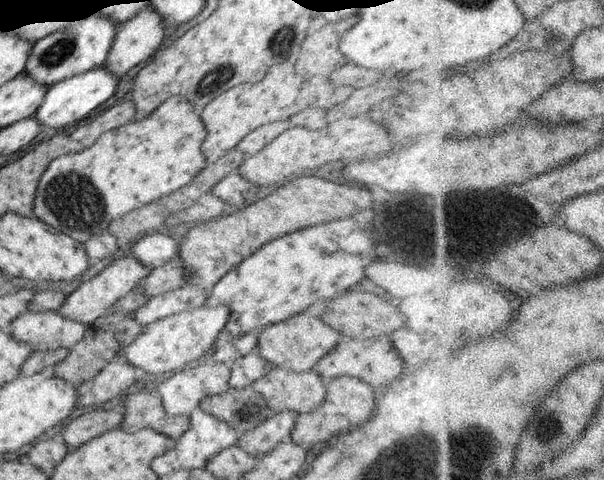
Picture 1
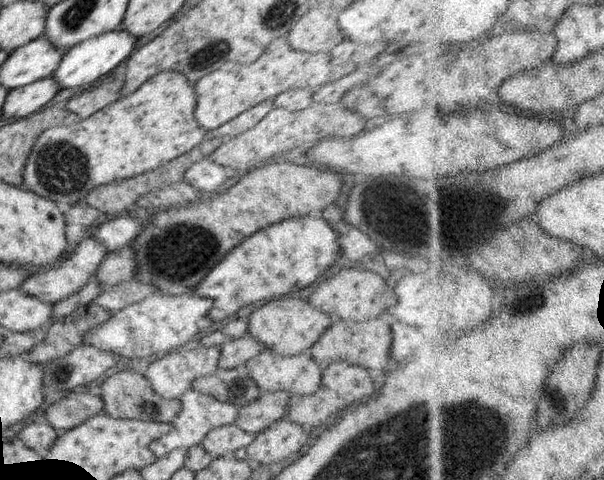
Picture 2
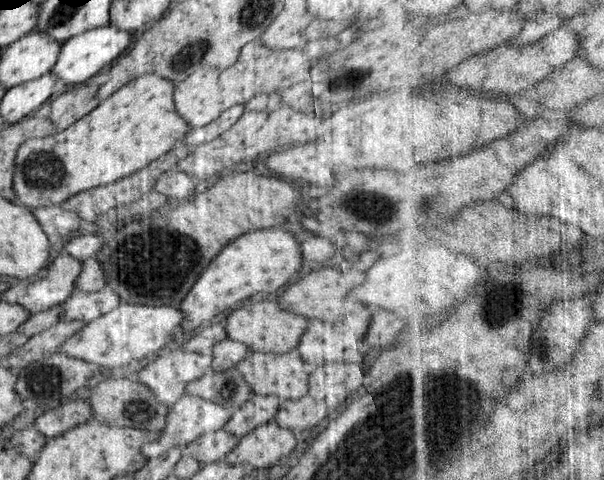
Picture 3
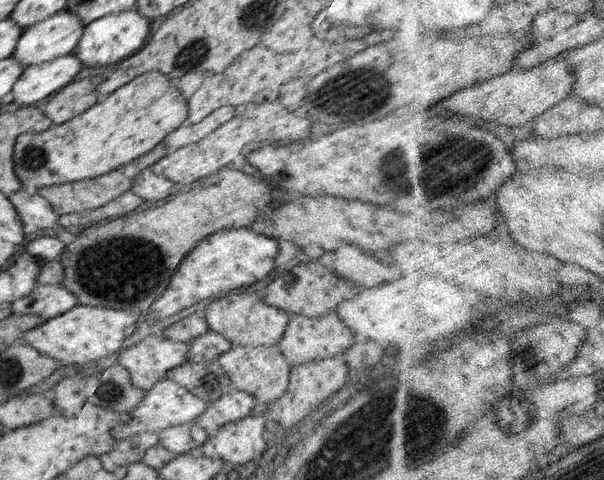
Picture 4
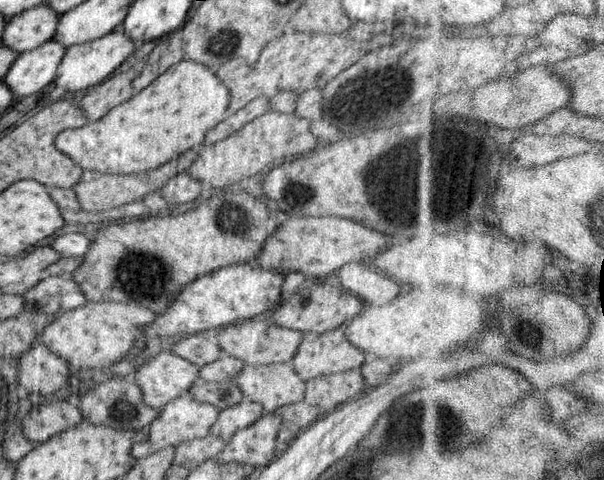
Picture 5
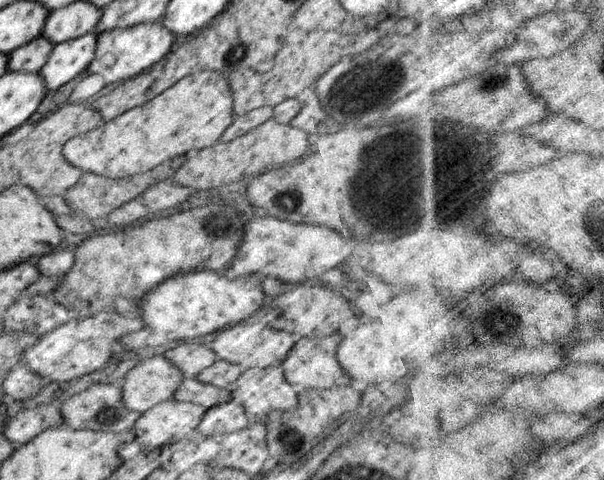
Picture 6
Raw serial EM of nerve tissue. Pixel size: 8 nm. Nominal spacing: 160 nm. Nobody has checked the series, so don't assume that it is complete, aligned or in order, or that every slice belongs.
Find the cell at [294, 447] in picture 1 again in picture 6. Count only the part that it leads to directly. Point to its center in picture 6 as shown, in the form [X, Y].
[246, 450]

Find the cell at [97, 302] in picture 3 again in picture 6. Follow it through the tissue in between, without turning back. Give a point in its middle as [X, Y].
[38, 314]

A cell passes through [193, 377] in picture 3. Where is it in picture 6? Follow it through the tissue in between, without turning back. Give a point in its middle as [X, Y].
[154, 381]

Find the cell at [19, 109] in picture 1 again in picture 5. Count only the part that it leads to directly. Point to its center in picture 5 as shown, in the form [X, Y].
[105, 12]

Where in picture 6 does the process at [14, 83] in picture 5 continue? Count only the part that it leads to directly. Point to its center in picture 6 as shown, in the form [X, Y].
[70, 59]

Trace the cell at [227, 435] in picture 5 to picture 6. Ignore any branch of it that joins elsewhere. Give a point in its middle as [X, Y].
[228, 418]

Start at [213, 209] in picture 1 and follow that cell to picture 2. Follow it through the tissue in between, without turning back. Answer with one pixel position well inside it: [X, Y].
[156, 200]

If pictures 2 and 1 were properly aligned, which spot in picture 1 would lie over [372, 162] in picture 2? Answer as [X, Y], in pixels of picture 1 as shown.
[380, 185]

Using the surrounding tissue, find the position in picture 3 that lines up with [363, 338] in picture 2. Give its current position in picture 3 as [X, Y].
[344, 335]

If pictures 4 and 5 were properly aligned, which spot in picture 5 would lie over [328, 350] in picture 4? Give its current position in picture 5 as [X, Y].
[351, 358]

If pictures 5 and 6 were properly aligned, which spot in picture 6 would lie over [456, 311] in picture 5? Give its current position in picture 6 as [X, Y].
[455, 307]

